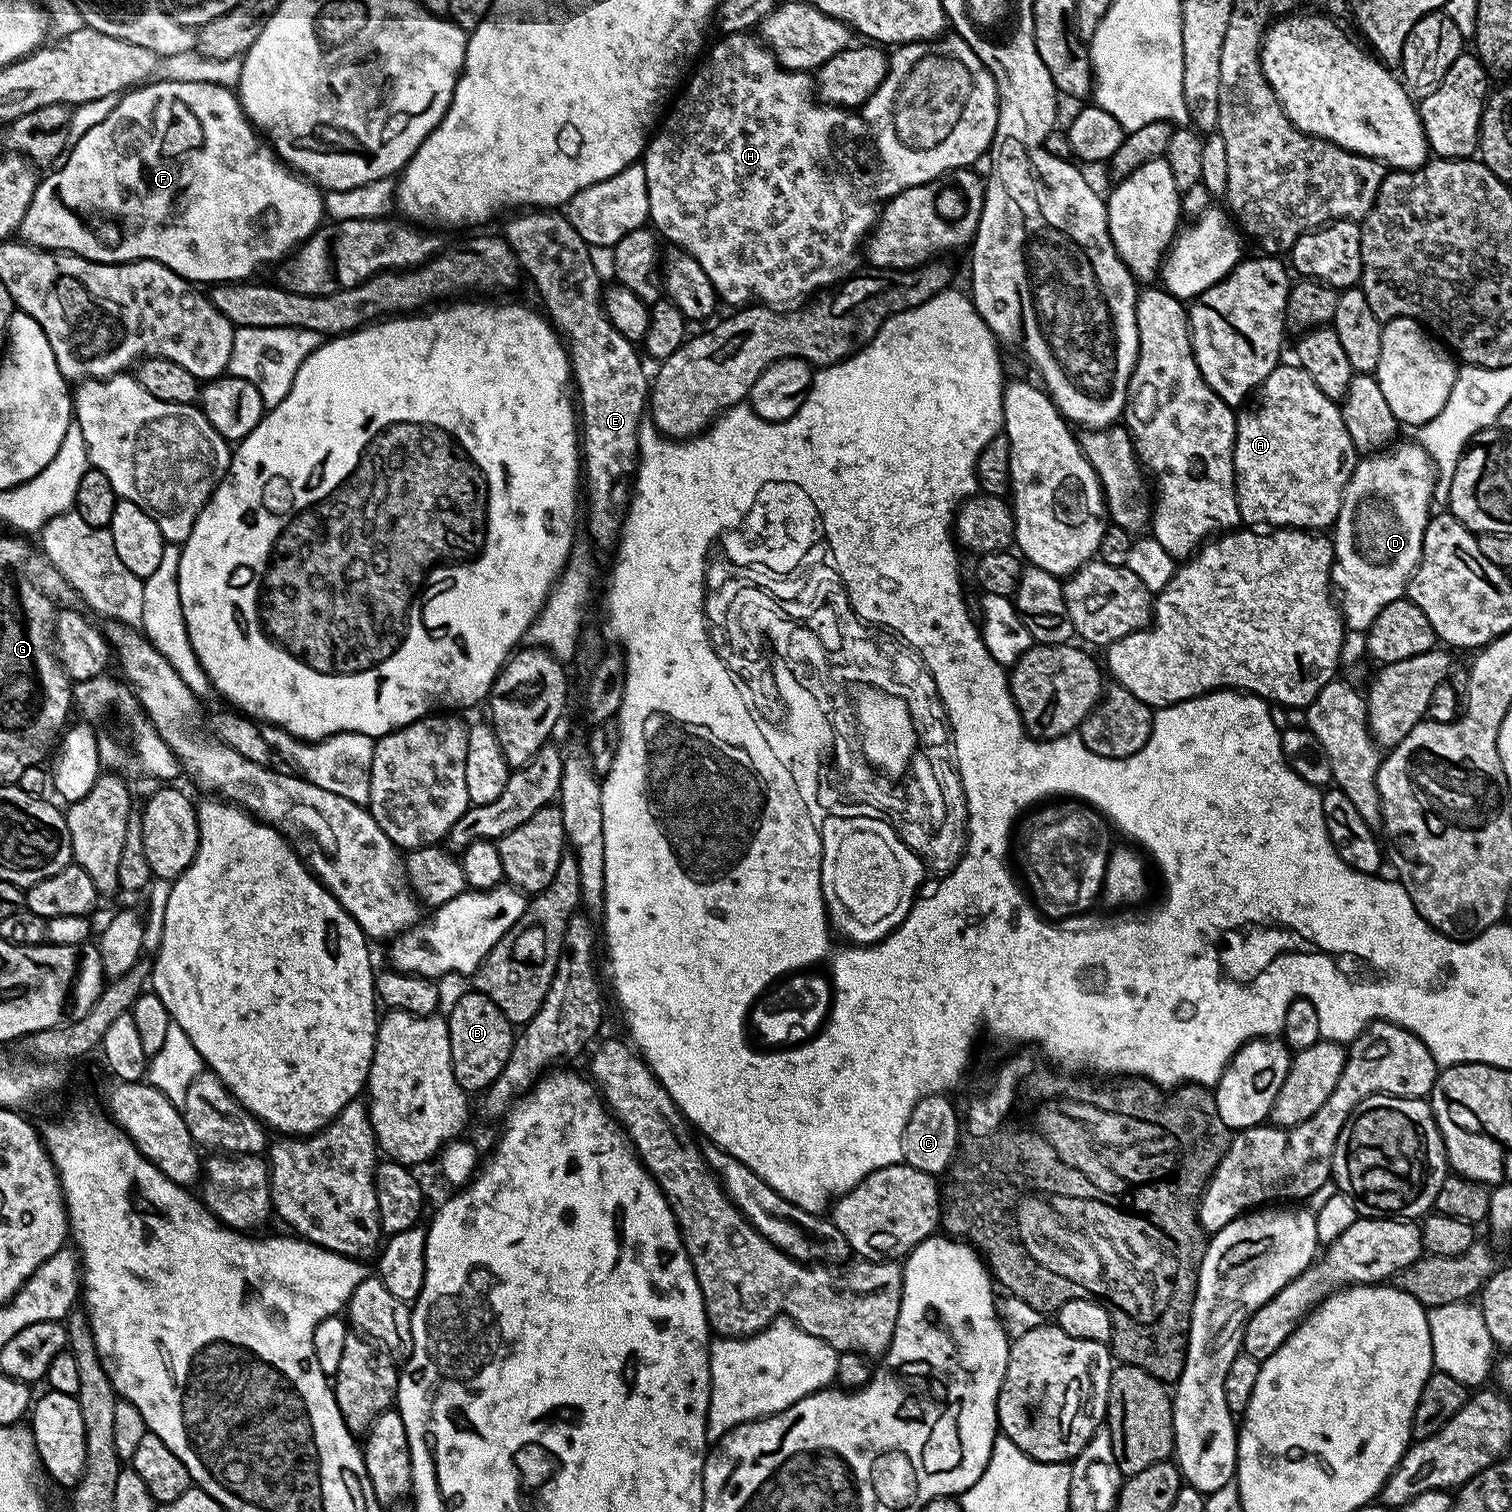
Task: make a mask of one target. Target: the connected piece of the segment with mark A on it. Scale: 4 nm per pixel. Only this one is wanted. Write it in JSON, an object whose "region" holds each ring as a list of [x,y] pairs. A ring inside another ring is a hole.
{"region":[[[1284,362],[1276,367],[1251,397],[1249,408],[1237,415],[1234,470],[1238,510],[1241,521],[1248,526],[1328,530],[1338,518],[1344,488],[1356,469],[1358,453],[1344,425],[1340,404],[1322,394],[1304,368],[1289,364]]]}

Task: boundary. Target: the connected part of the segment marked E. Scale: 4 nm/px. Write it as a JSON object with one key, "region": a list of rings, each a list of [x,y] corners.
{"region":[[[524,210],[513,216],[516,217],[502,229],[504,241],[514,250],[517,265],[523,271],[525,268],[529,278],[536,283],[540,300],[544,303],[543,311],[566,341],[570,353],[574,392],[582,417],[582,472],[586,477],[586,488],[588,484],[588,532],[594,543],[611,545],[620,535],[630,499],[630,481],[640,455],[640,426],[650,404],[650,376],[644,373],[637,345],[620,334],[605,316],[602,285],[592,261],[590,245],[574,226],[570,226],[567,215],[556,210]]]}

